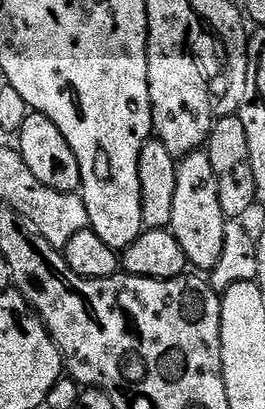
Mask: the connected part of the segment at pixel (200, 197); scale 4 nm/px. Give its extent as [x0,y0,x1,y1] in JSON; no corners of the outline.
[171,151,226,271]

